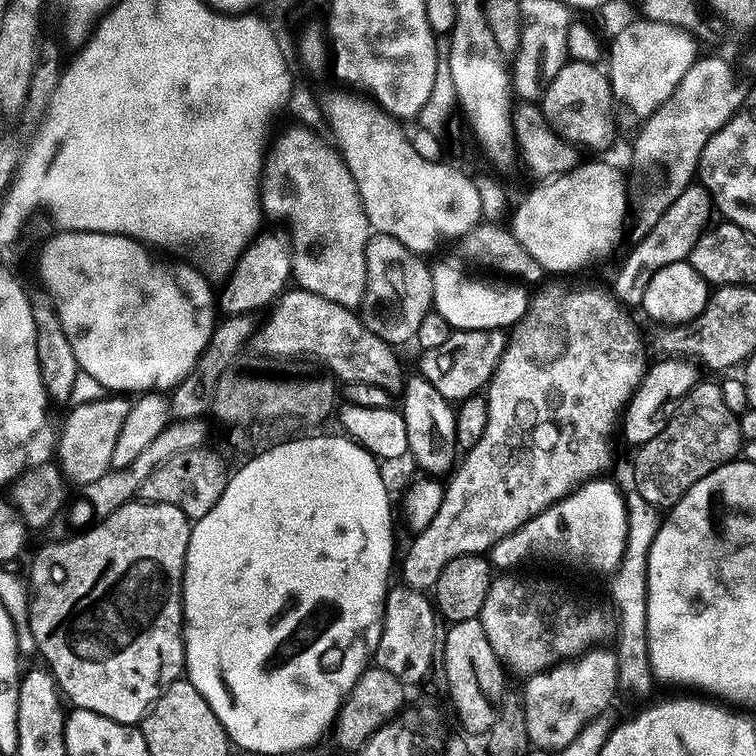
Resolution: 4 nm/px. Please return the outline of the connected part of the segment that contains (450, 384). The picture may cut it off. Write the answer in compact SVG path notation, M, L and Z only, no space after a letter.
M499 328L454 330L442 346L425 348L419 353L418 372L426 382L430 382L430 386L434 386L434 390L438 390L438 394L442 394L442 398L459 402L487 389L507 344L507 335Z

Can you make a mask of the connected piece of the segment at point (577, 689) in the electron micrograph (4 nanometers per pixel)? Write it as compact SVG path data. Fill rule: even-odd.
M589 650L571 662L548 668L545 672L535 672L523 681L522 695L526 714L526 730L528 731L528 743L533 749L545 748L552 754L559 754L563 748L570 746L570 742L574 742L574 738L578 738L578 734L583 730L585 724L589 724L595 716L605 715L609 711L608 703L618 696L616 686L618 666L615 651L600 651L604 650Z

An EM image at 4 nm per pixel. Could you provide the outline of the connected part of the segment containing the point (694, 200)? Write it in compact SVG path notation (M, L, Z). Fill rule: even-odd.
M694 182L670 206L657 220L651 221L648 233L637 242L632 253L625 260L616 276L616 288L614 294L620 302L626 306L643 305L644 291L648 285L648 278L651 273L662 270L662 266L670 266L679 260L687 260L688 255L694 250L713 223L712 210L714 214L714 199L707 188L699 182Z

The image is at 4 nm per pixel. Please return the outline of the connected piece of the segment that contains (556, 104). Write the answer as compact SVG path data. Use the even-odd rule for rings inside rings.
M568 60L554 74L554 82L544 91L542 111L548 125L563 140L584 148L608 148L616 132L616 116L612 113L612 82L600 64L587 64ZM584 147L584 148L583 148Z

